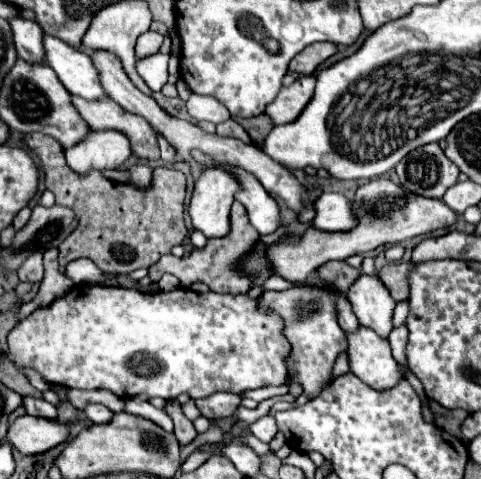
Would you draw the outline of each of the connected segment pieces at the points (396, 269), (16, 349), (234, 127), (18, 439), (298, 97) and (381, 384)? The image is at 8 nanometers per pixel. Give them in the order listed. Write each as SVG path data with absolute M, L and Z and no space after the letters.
M410 262L406 264L386 264L384 268L380 268L376 272L376 276L380 278L380 282L388 288L390 296L394 298L394 302L398 302L398 298L408 298L408 286L404 276L408 276L408 268L410 268Z
M78 284L74 286L66 296L54 300L48 308L34 310L26 320L22 320L12 332L8 334L8 354L10 360L18 370L22 368L34 368L42 374L42 378L50 384L66 386L66 388L80 388L80 390L94 390L94 388L104 388L114 392L120 398L132 398L138 394L146 394L150 398L158 396L164 400L174 400L180 394L188 394L192 400L206 398L214 392L232 392L232 394L242 394L246 390L256 390L264 386L282 386L286 384L286 358L290 356L290 344L288 338L284 336L284 320L276 312L270 310L260 310L258 298L250 298L248 294L216 294L216 292L206 292L206 294L196 294L194 290L170 290L170 292L154 292L154 294L144 294L138 290L128 290L120 286L92 286L92 284Z
M230 118L230 120L226 120L226 122L220 122L220 124L216 126L216 134L238 138L238 140L242 140L244 144L250 144L250 142L252 142L252 140L250 140L250 136L248 136L248 132L246 132L238 122L234 122L232 118Z
M22 416L8 426L6 442L24 456L36 456L52 450L68 436L68 426L58 420Z
M300 76L290 86L284 86L276 100L266 108L266 114L274 120L274 124L290 124L300 116L302 108L314 96L316 78L314 76Z
M360 326L356 332L346 334L348 338L348 362L350 372L374 390L386 390L398 384L402 378L398 362L392 358L388 340L380 338L370 328Z

